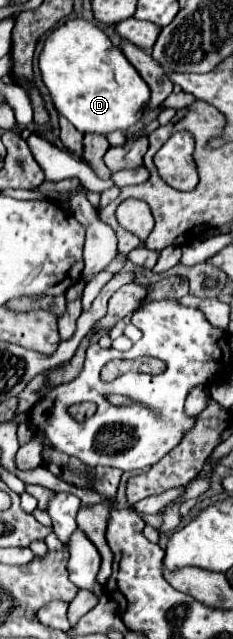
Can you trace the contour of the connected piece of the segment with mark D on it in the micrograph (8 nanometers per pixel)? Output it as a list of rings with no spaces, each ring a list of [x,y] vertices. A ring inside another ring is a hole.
[[[82,18],[64,22],[46,38],[38,66],[56,110],[80,132],[126,130],[138,122],[142,106],[146,108],[150,100],[150,88],[140,80],[122,50],[110,42],[104,30]]]

